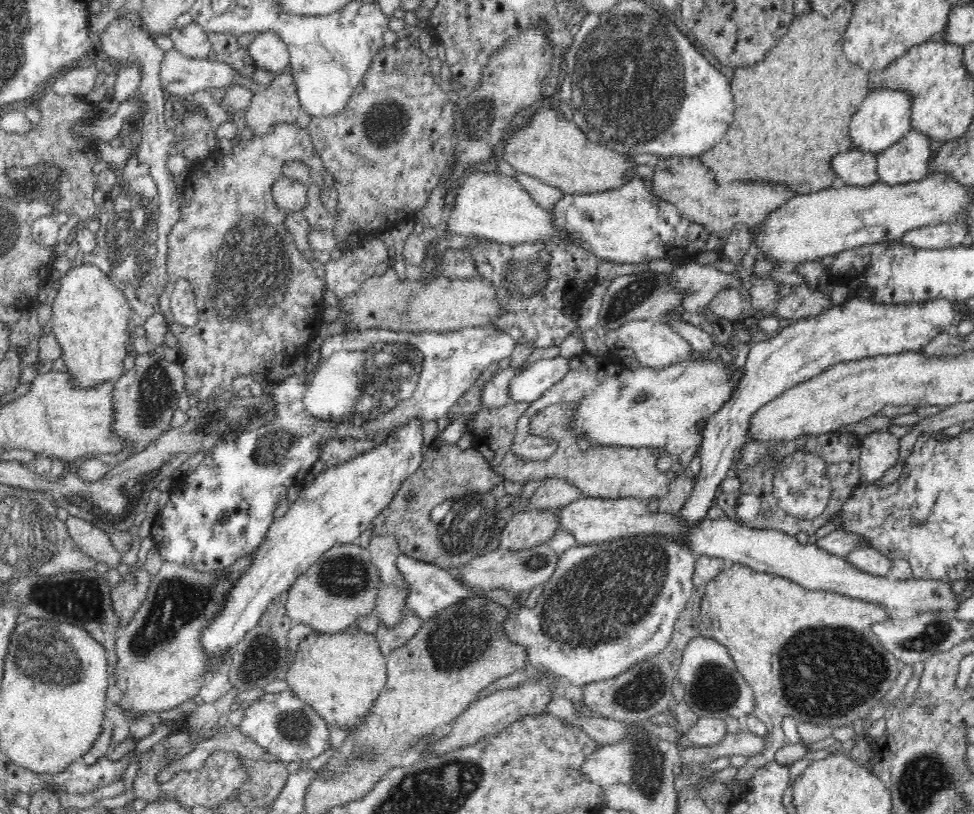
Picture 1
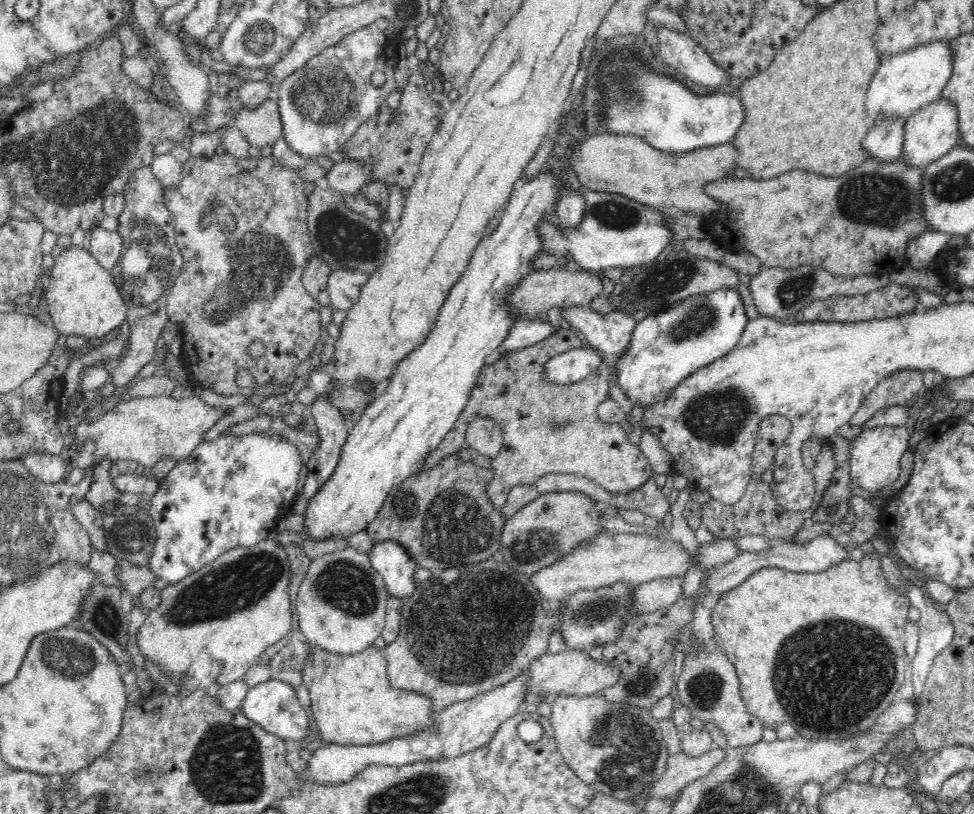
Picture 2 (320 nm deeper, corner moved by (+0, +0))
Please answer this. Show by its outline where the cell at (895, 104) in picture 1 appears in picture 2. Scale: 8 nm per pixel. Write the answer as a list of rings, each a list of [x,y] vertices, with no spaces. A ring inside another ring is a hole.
[[[932,41],[924,45],[916,45],[911,49],[903,50],[900,53],[891,54],[890,57],[882,59],[882,66],[872,78],[868,96],[866,96],[866,108],[870,108],[877,116],[877,120],[885,118],[904,119],[914,114],[941,97],[941,92],[952,76],[952,47],[948,41]]]

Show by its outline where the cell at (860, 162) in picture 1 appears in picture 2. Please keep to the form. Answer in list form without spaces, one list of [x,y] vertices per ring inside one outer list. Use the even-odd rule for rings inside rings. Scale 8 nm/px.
[[[904,119],[878,120],[862,142],[866,154],[879,162],[892,162],[901,158],[904,148],[904,124]]]

